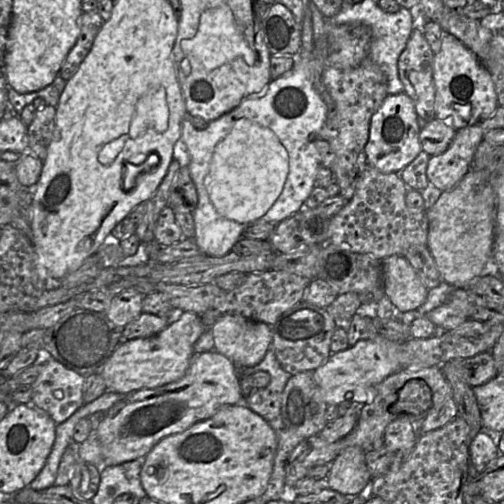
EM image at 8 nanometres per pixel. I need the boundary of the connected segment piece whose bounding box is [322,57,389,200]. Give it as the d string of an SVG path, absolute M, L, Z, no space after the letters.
M367 57L352 69L326 66L322 81L337 111L338 135L328 141L335 153L331 170L338 180L339 195L351 200L368 164L365 146L369 139L371 118L389 95L387 77L382 69Z

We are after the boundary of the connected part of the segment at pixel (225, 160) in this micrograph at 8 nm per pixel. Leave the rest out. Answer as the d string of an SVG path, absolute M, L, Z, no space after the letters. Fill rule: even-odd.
M300 51L292 57L294 61L292 70L285 76L271 79L264 96L256 99L246 98L231 111L208 122L207 127L203 130L195 129L189 120L185 120L184 118L182 120L180 138L189 151L188 168L198 195L197 206L192 213L195 224L195 235L193 239L203 255L224 256L232 251L234 245L243 237L248 227L258 223L277 224L296 214L304 207L305 201L309 197L312 189L316 186L317 173L321 167L321 156L316 149L314 140L319 136L319 131L326 121L328 108L310 80L307 58L301 58Z

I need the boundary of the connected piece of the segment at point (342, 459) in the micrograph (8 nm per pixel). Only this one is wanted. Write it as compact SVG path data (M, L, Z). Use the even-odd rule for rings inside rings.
M348 447L342 451L330 464L330 471L327 476L328 488L345 496L357 497L363 489L373 480L366 466L366 452L360 447Z

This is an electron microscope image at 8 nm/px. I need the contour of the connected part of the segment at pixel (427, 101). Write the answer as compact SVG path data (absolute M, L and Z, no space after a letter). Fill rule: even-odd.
M415 28L398 60L404 92L411 98L417 115L426 122L436 118L434 56L422 29Z

